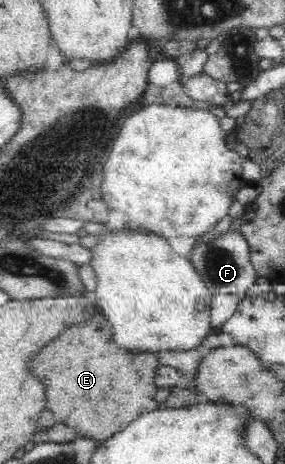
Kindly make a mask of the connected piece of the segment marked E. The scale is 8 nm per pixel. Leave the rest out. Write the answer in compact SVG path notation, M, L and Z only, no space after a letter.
M99 307L93 318L83 322L83 330L69 328L62 332L31 360L29 366L39 374L45 386L47 408L69 428L75 428L78 437L93 438L99 444L119 432L119 428L125 428L143 414L143 410L151 412L163 406L155 400L159 389L154 381L161 366L159 358L117 348Z

